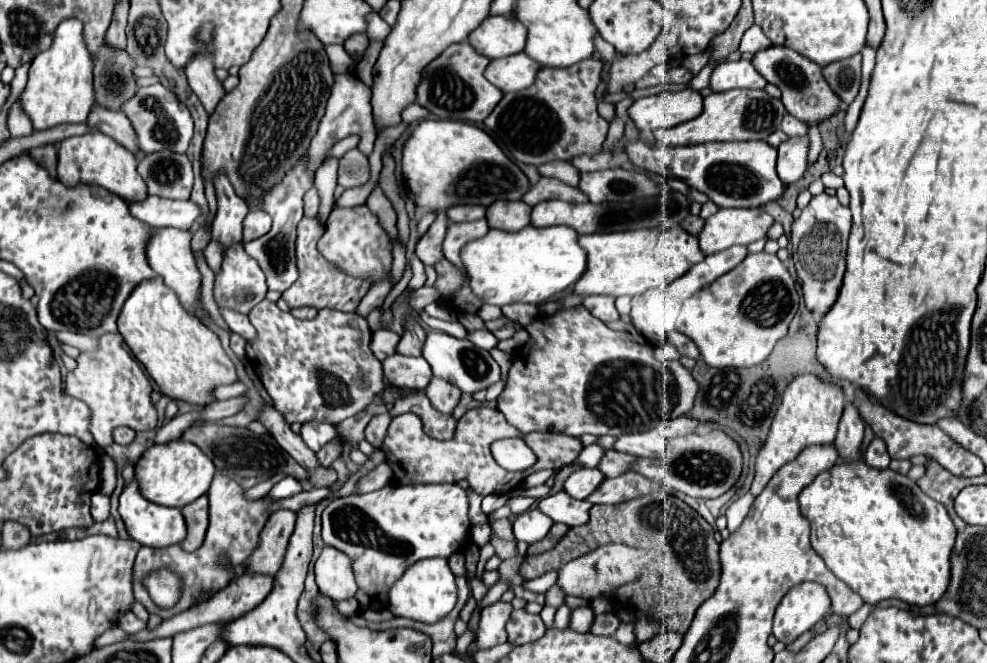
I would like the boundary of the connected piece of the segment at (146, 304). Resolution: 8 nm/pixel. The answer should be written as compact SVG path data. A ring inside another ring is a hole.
M158 276L140 282L128 296L118 316L118 332L138 362L144 364L146 372L156 380L160 392L174 400L206 406L212 402L210 392L218 384L238 380L234 364L220 346L218 336L188 310L182 310L174 290Z

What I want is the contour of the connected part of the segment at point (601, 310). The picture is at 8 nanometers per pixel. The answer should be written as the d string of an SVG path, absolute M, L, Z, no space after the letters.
M586 296L584 298L584 306L592 312L592 316L600 318L602 322L612 322L612 320L620 320L620 314L614 306L614 298L612 296Z

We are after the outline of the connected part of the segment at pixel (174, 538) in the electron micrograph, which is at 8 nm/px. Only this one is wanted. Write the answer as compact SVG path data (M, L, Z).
M132 478L130 484L124 486L122 494L120 494L120 508L118 508L126 530L130 534L132 540L140 542L142 546L152 546L152 548L166 548L172 544L180 544L186 538L186 522L182 518L180 508L166 508L160 504L148 502L138 488L136 478Z

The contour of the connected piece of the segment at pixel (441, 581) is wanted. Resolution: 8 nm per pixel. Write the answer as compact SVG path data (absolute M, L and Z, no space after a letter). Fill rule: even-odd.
M426 558L426 560L416 562L414 566L410 566L402 574L402 578L398 578L394 582L388 596L390 596L388 610L394 616L404 616L404 618L412 618L418 622L426 622L426 624L436 624L436 622L444 620L458 602L456 576L450 570L446 558Z

